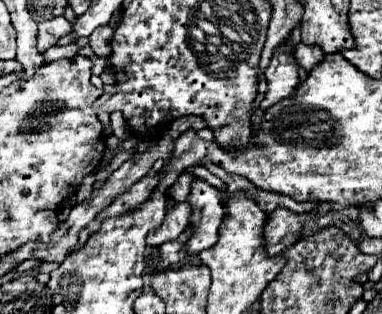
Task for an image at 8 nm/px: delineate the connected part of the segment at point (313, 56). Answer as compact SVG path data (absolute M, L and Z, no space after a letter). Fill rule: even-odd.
M303 42L295 46L293 54L295 54L297 64L301 64L305 70L311 70L311 66L321 62L321 58L323 58L323 50L319 46L307 46Z

